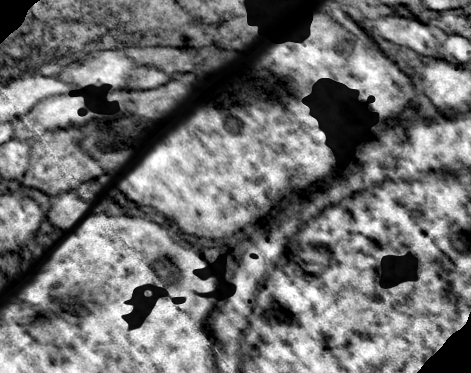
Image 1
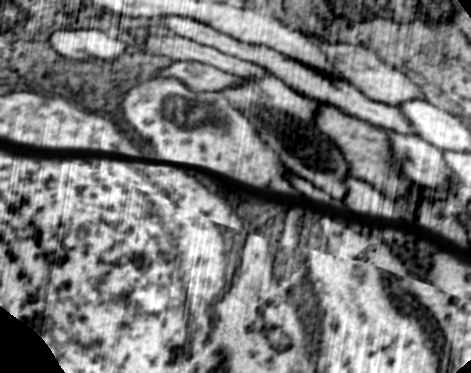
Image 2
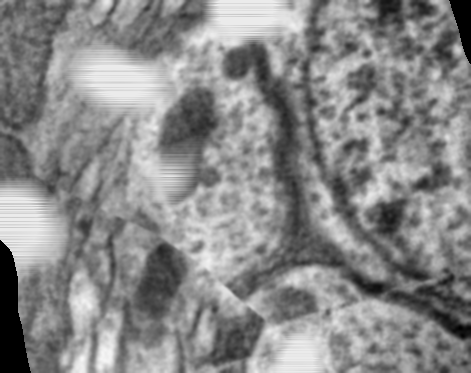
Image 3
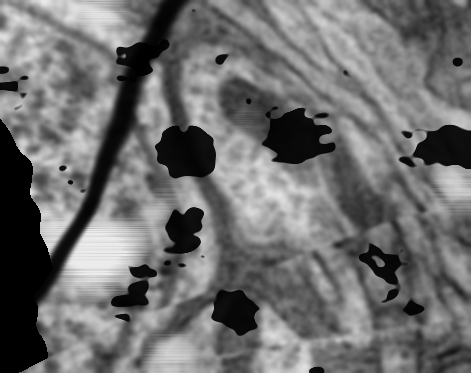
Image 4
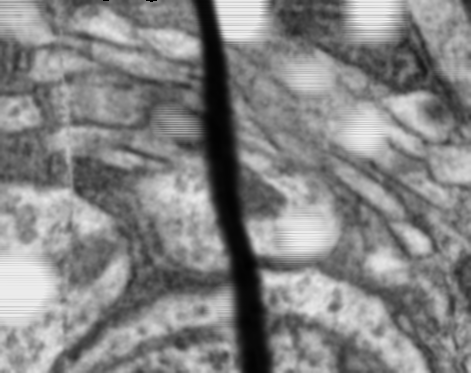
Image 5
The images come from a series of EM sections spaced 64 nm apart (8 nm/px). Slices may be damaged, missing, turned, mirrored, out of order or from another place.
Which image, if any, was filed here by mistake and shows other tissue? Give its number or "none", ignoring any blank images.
none

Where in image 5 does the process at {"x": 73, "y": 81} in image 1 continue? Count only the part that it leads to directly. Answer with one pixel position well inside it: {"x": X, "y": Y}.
{"x": 170, "y": 42}

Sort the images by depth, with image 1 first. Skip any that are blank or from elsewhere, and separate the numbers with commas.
1, 3, 5, 4, 2

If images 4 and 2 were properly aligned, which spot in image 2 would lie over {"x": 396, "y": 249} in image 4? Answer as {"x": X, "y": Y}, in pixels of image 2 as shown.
{"x": 392, "y": 149}

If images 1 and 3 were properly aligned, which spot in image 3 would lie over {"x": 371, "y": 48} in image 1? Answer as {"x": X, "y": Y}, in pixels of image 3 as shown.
{"x": 186, "y": 23}

